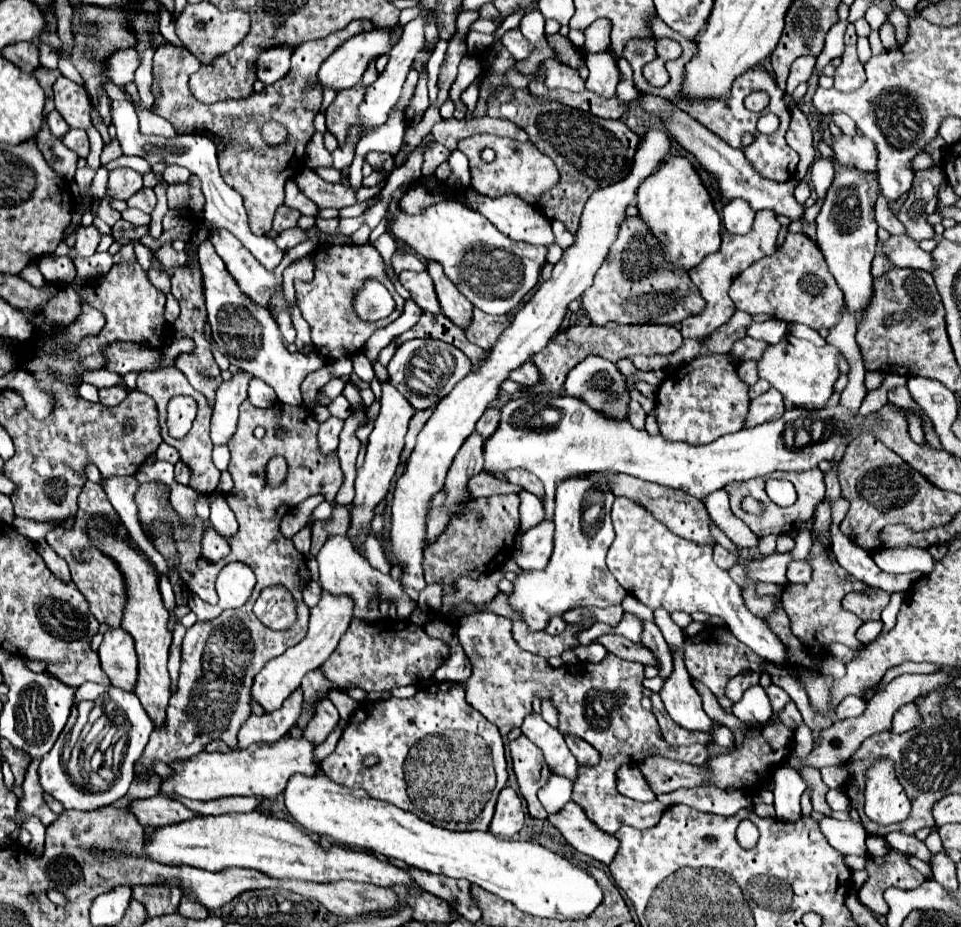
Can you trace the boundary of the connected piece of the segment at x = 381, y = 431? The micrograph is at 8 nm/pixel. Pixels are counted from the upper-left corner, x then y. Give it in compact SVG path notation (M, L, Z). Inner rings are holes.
M391 379L381 381L381 413L375 421L375 429L369 435L369 445L367 445L367 453L365 453L365 463L357 473L355 479L355 499L353 505L355 509L351 511L353 515L353 527L349 529L347 537L353 539L361 529L369 529L371 527L371 519L373 519L373 507L387 495L391 479L395 475L395 469L399 465L399 457L405 445L405 433L407 433L407 425L413 417L415 409L413 405L397 391L397 387L391 383Z

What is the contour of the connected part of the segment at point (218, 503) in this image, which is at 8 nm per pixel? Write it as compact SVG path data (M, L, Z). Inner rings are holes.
M219 495L219 497L211 503L211 525L213 525L215 531L217 531L219 535L223 535L225 539L235 537L235 533L237 533L237 529L239 529L237 521L235 521L235 515L233 515L233 511L229 509L229 505L227 505L227 501L225 501L223 495Z

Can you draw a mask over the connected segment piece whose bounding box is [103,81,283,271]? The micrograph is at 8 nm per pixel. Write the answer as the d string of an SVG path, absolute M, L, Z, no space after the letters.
M111 81L103 83L103 91L105 95L111 99L111 119L113 125L117 127L117 139L121 143L123 155L141 155L145 157L149 163L159 163L165 161L167 165L177 163L183 167L189 167L189 171L193 175L199 177L201 181L201 191L205 195L205 221L211 223L211 229L223 227L229 229L237 239L243 241L243 245L253 253L253 257L265 267L265 269L275 269L281 259L283 259L283 251L277 249L277 245L273 245L273 241L269 237L257 237L251 233L249 223L247 223L247 213L241 201L241 195L235 193L235 189L231 189L217 167L217 149L215 143L209 141L209 137L205 135L197 135L197 133L185 133L185 135L177 135L173 139L163 139L163 137L149 137L149 135L141 135L141 131L137 129L137 111L131 103L131 99L121 91L121 87L113 85Z

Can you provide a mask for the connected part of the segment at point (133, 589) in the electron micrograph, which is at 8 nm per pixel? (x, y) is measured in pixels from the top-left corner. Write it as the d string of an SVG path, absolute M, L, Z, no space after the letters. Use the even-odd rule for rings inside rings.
M95 517L87 525L89 535L93 545L97 545L103 553L109 553L119 565L121 571L125 573L125 581L129 581L129 605L125 607L125 621L121 621L121 629L127 631L133 641L135 641L135 651L139 655L139 679L135 685L135 695L139 697L143 709L155 723L155 727L165 725L167 717L167 707L171 699L171 677L167 671L167 661L169 661L169 647L171 647L171 631L167 629L169 625L169 611L165 609L161 601L161 593L157 587L157 573L149 567L149 563L133 549L129 541L115 539L113 535L113 523L105 521L101 517Z

